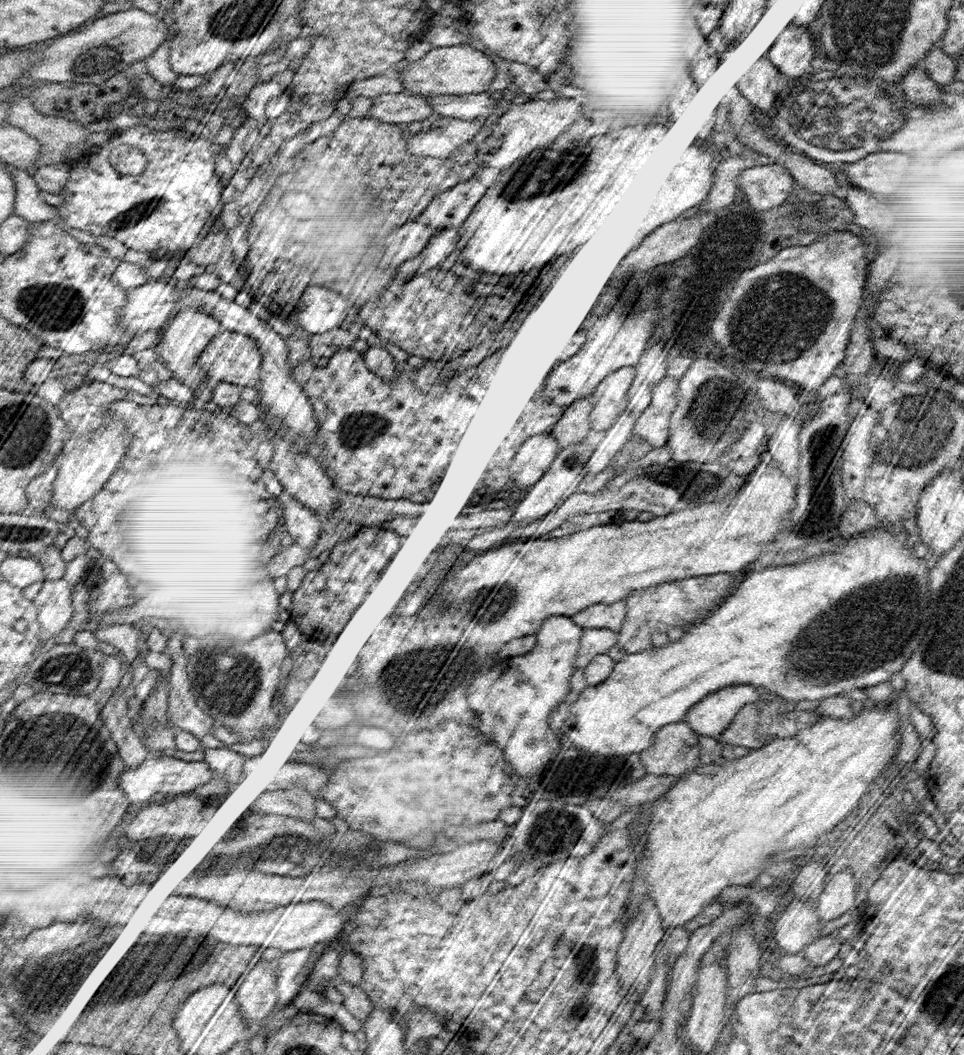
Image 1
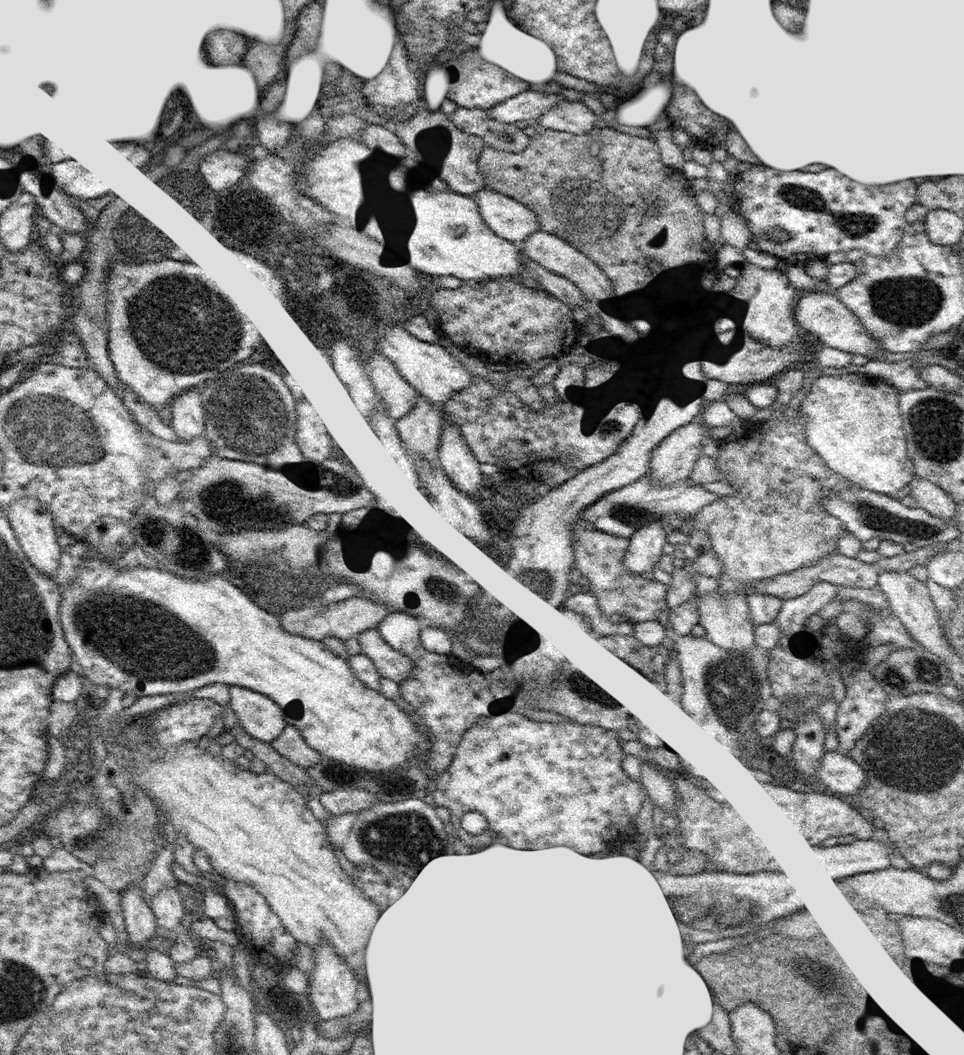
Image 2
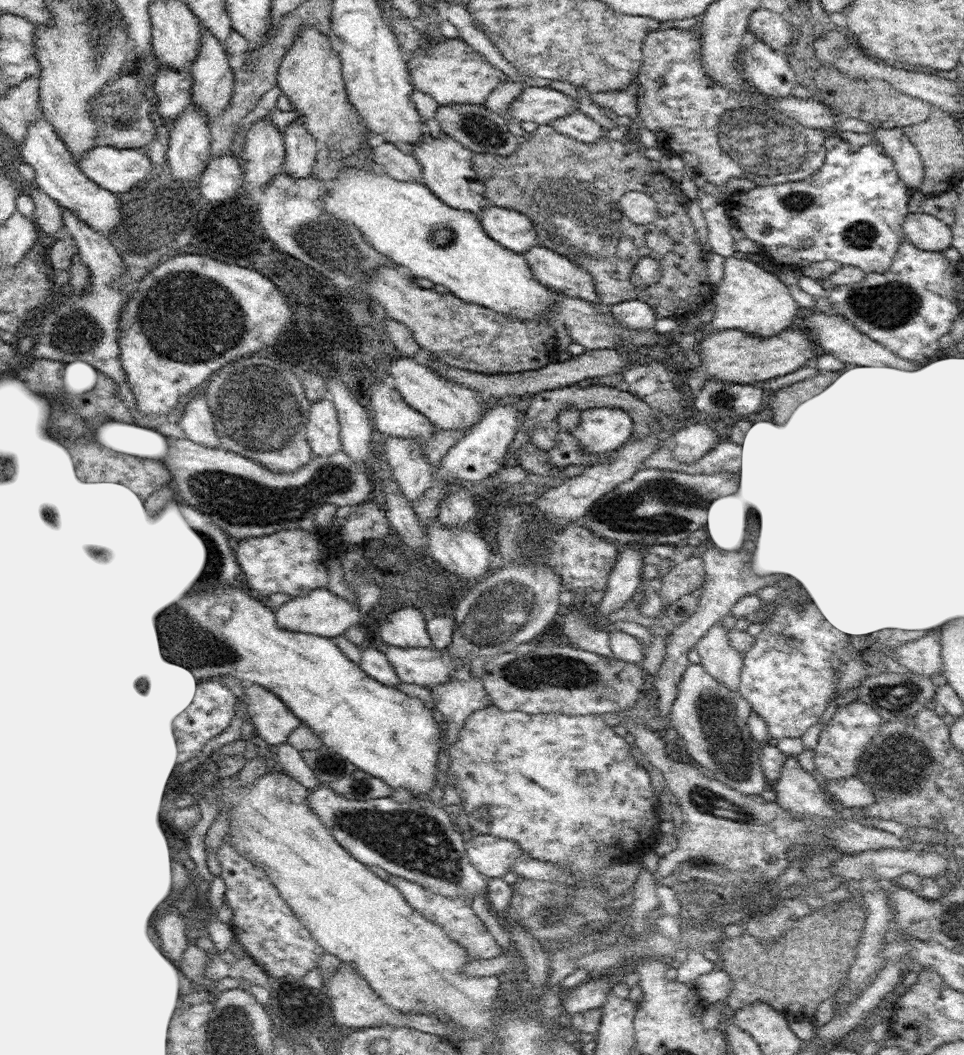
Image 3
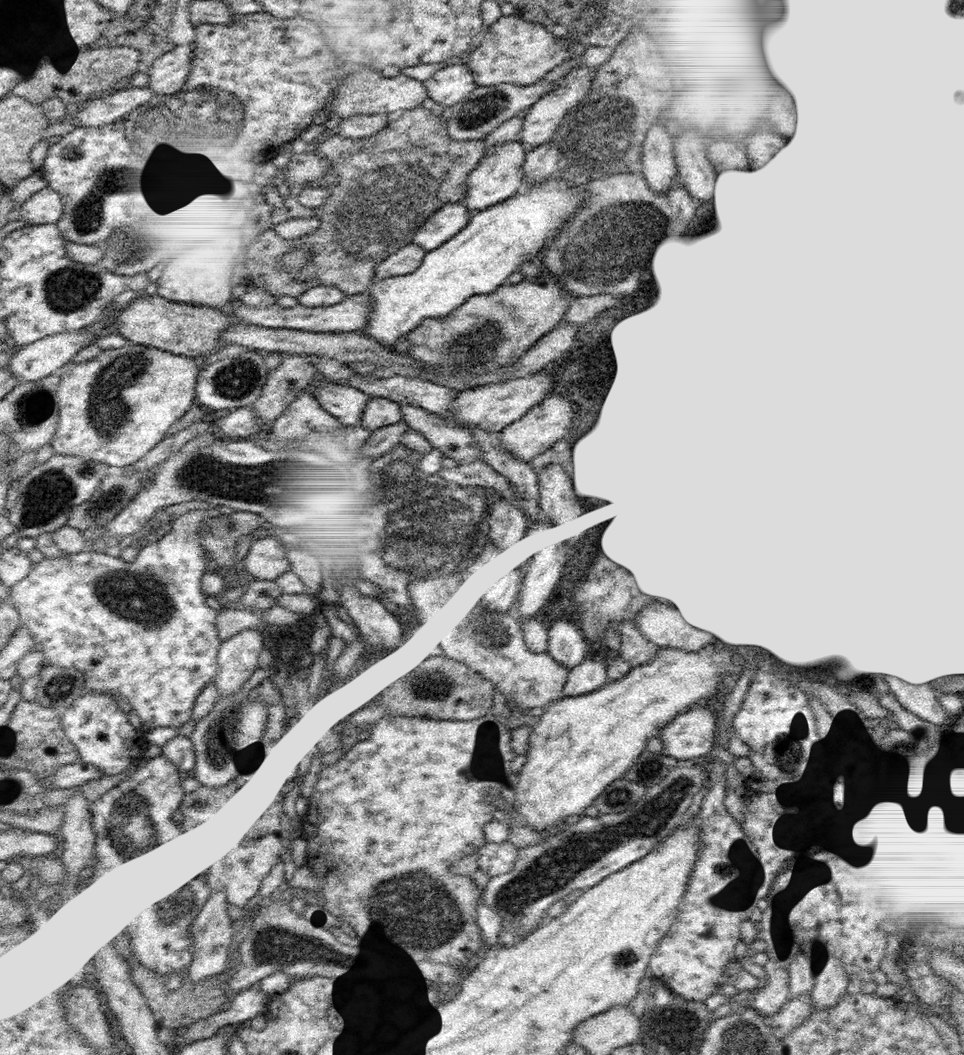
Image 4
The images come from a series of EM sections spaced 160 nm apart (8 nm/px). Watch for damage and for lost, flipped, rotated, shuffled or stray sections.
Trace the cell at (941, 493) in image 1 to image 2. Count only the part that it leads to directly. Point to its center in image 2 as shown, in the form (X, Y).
(33, 521)

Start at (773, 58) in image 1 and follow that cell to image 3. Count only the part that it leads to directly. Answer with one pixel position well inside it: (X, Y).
(173, 91)

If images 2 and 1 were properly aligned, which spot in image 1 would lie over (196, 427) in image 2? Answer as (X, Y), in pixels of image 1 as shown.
(769, 426)

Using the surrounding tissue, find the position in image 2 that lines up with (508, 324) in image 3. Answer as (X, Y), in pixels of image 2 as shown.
(516, 316)

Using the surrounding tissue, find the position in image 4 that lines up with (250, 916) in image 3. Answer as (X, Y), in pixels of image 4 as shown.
(723, 930)

